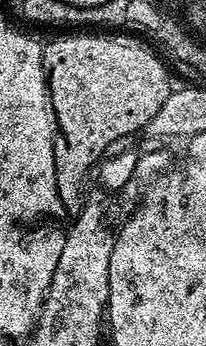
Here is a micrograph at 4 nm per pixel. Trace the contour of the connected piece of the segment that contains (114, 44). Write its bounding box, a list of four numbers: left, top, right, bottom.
[43,31,174,215]

